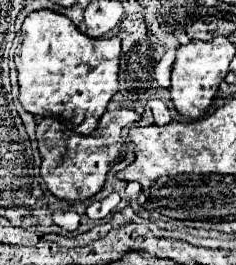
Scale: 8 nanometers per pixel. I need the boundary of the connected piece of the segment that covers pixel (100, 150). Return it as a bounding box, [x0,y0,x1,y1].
[37,109,141,201]

